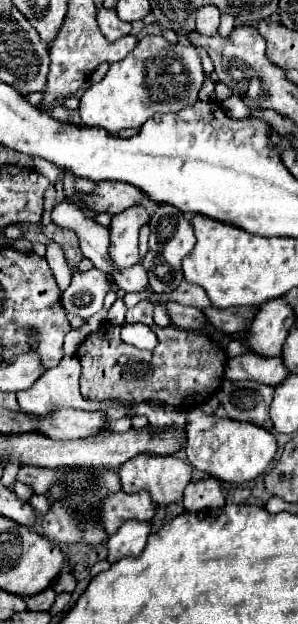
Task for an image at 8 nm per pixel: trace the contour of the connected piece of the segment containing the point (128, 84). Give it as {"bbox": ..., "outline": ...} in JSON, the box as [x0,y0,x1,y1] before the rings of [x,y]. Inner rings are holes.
{"bbox":[80,36,206,134],"outline":[[[146,36],[140,38],[138,46],[120,62],[110,64],[102,82],[88,86],[84,96],[80,98],[80,116],[84,126],[100,126],[110,134],[116,134],[122,128],[140,128],[148,118],[156,112],[180,112],[180,108],[192,106],[198,100],[198,92],[206,82],[206,74],[202,70],[200,54],[194,46],[172,44],[164,36]]]}

